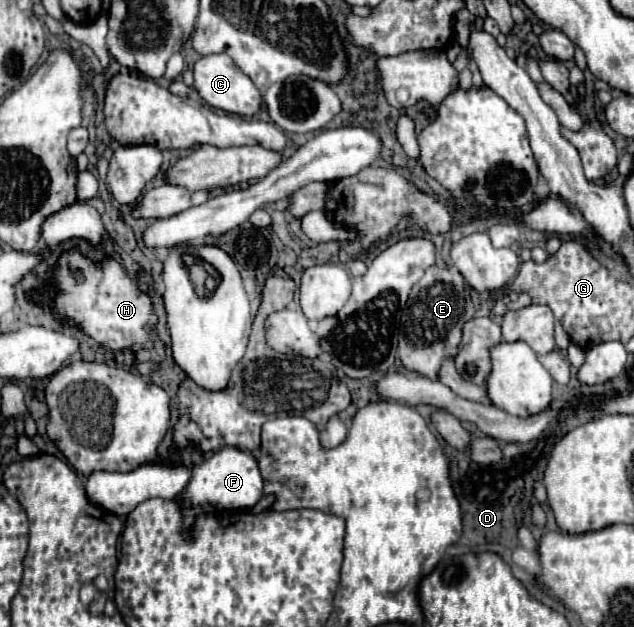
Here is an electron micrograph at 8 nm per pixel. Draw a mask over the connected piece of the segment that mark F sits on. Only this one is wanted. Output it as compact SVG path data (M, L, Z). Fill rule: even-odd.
M231 445L221 447L209 459L205 459L197 469L193 469L191 481L181 495L185 527L193 525L197 513L201 511L211 513L213 509L243 509L243 507L251 509L261 499L263 487L265 487L265 481L261 477L259 463L251 453Z

